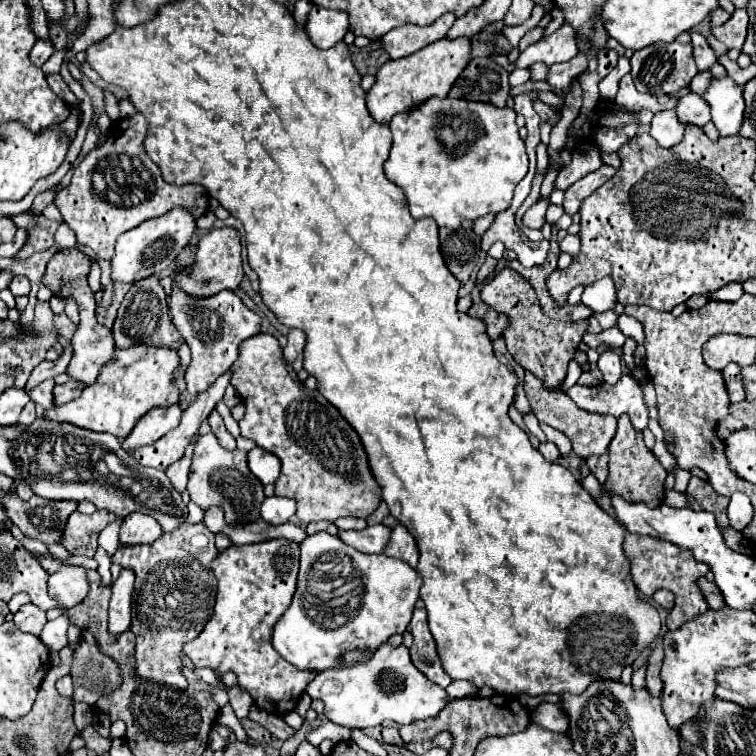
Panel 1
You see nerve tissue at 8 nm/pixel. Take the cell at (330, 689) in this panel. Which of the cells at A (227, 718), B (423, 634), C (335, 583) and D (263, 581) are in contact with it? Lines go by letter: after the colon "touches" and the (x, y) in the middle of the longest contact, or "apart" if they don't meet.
A: apart
B: touches (423, 672)
C: touches (351, 650)
D: touches (310, 682)

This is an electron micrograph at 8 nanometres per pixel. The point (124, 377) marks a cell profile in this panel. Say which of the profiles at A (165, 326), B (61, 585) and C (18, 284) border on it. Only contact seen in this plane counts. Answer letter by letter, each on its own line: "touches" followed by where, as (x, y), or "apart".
A: touches (149, 345)
B: apart
C: apart

